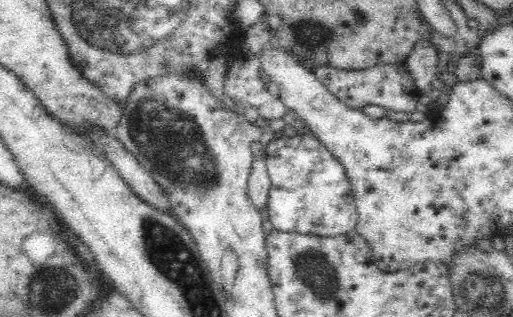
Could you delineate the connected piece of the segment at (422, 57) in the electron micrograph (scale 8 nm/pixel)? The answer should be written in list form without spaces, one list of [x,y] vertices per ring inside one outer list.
[[[425,38],[418,40],[408,55],[406,65],[420,95],[429,93],[438,71],[437,50],[432,42]]]

